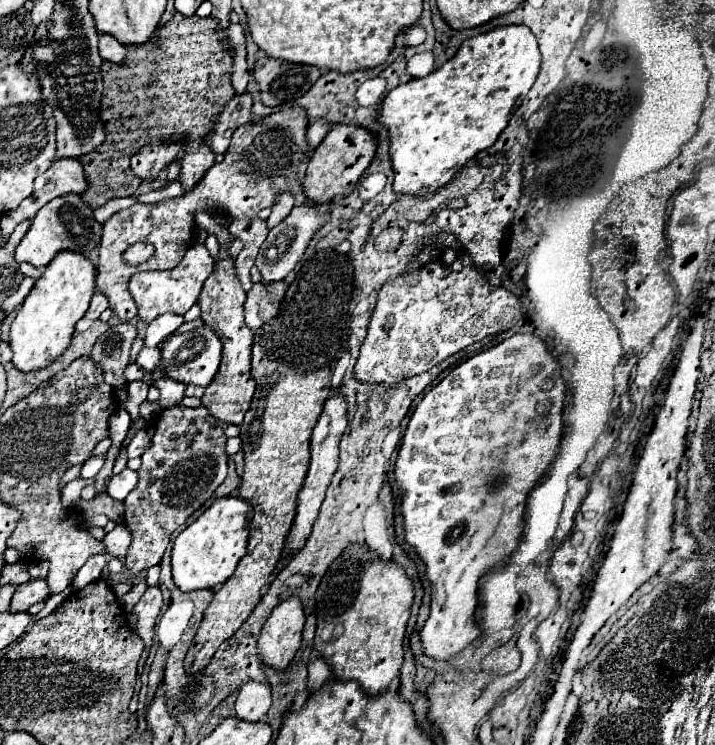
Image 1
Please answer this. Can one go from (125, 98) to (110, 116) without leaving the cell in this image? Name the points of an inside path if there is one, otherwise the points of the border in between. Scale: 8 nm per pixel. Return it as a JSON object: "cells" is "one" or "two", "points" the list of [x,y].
{"cells":"one","points":[[118,108]]}

